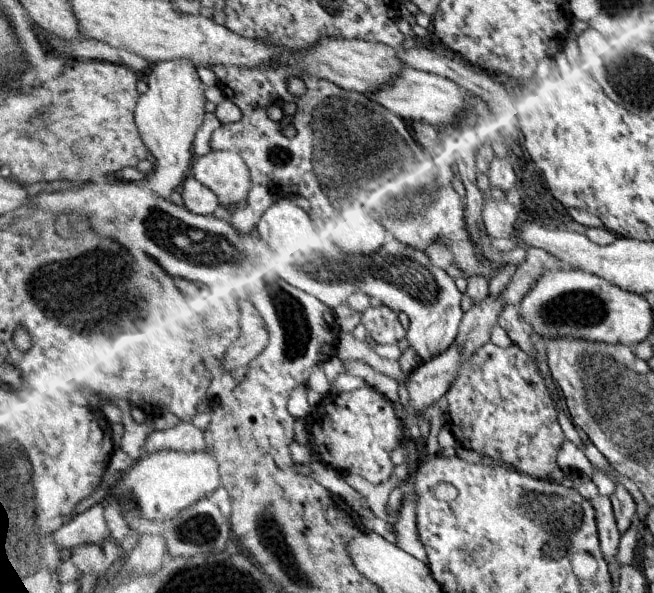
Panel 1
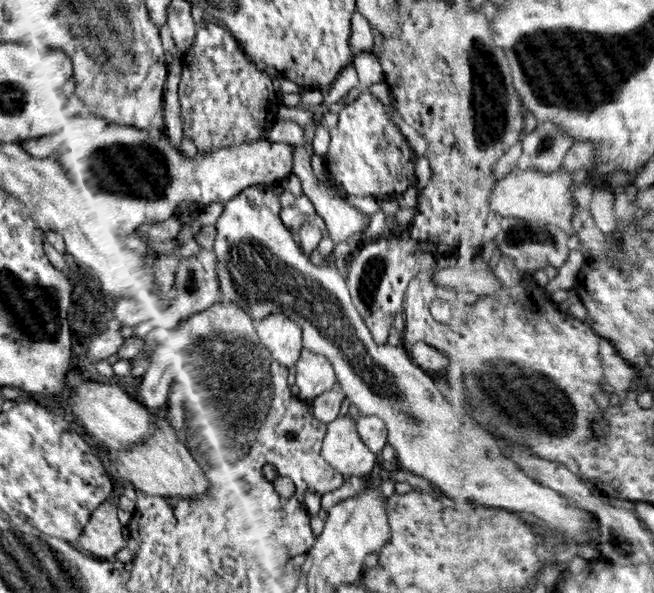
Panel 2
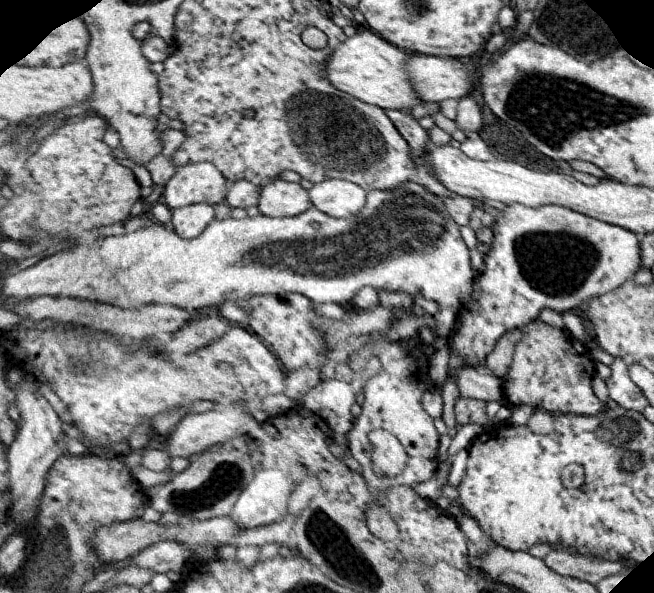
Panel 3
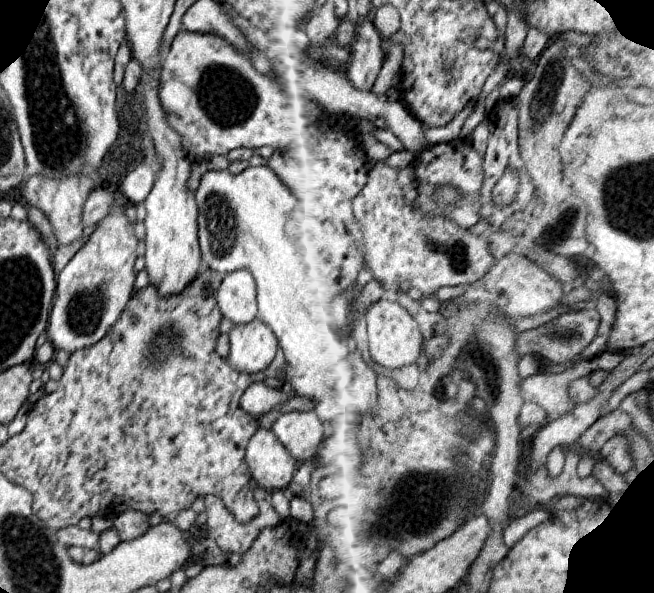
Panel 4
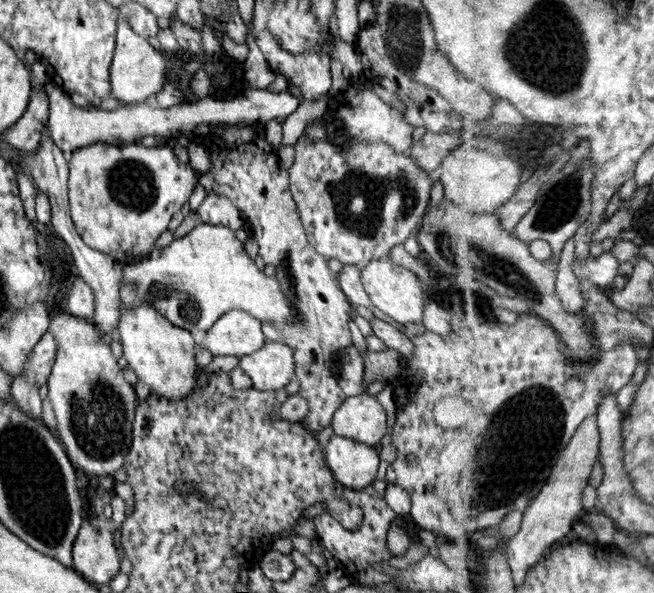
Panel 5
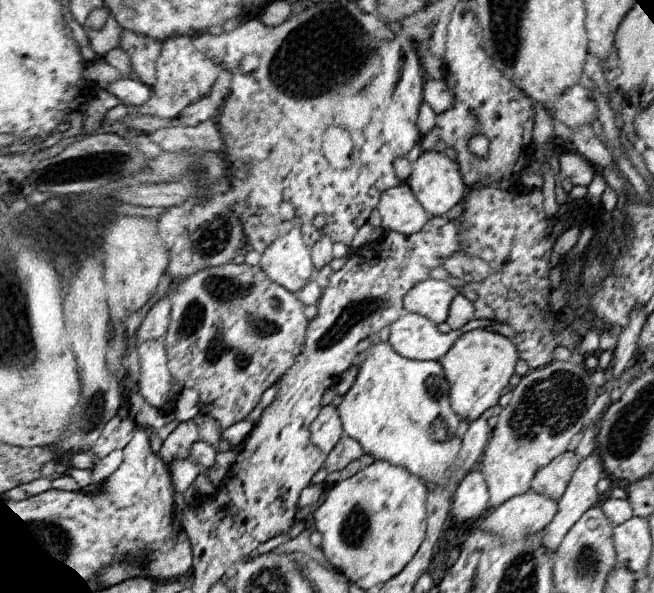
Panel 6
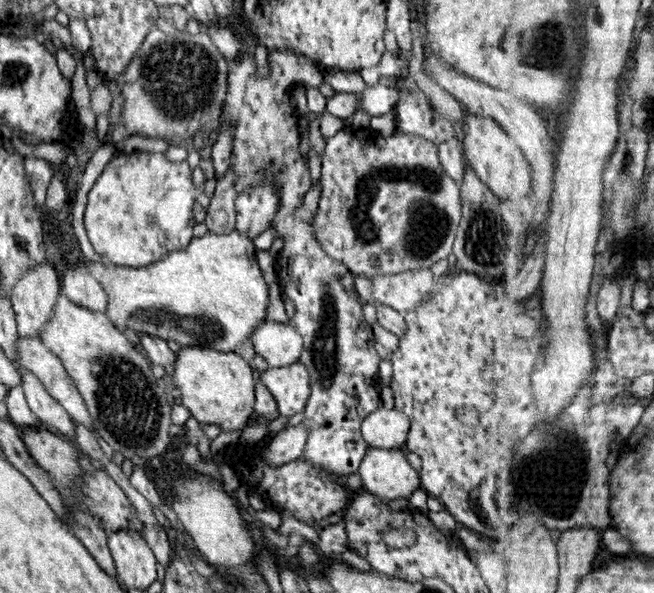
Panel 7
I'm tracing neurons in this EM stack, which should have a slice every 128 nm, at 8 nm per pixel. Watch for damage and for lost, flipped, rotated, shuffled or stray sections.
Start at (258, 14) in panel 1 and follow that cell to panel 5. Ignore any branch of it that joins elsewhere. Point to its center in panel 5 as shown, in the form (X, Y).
(252, 474)

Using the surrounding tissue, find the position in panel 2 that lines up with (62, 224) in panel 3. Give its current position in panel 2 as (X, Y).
(471, 527)

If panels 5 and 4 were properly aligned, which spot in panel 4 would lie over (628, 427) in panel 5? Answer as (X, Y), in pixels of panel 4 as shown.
(502, 554)

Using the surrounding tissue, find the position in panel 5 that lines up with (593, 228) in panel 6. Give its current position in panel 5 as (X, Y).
(219, 537)

